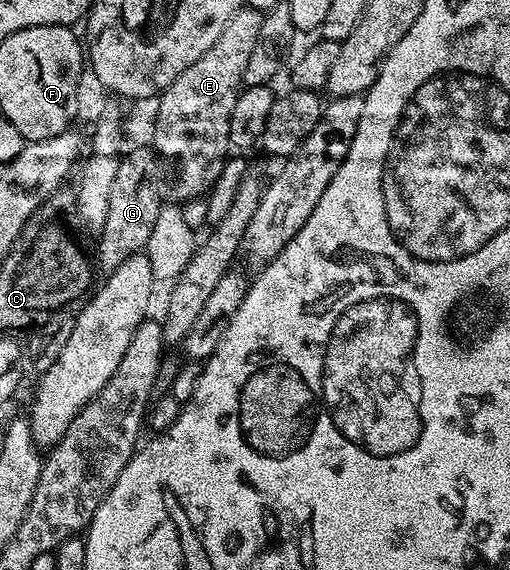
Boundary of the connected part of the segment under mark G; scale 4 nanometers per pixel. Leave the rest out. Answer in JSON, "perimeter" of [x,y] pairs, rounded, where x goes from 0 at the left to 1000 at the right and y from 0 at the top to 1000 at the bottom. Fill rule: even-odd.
{"perimeter":[[[292,254],[253,263],[249,261],[233,279],[220,337],[214,339],[212,379],[206,381],[200,411],[188,418],[192,428],[188,467],[202,482],[227,477],[227,470],[235,470],[243,456],[251,456],[261,446],[284,440],[314,363],[310,326],[302,321],[302,296],[312,296],[314,291],[310,272]]]}

